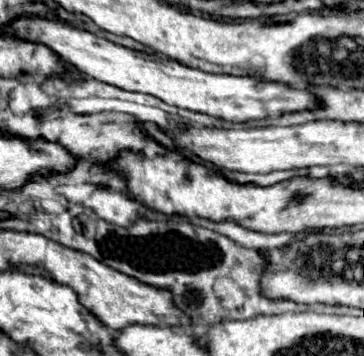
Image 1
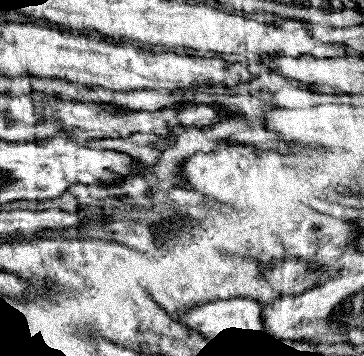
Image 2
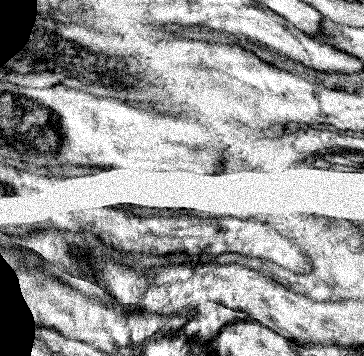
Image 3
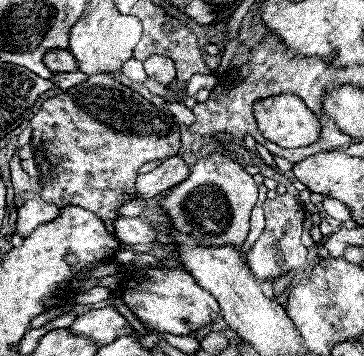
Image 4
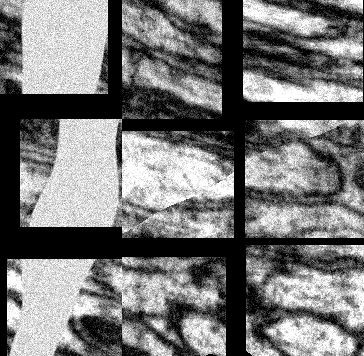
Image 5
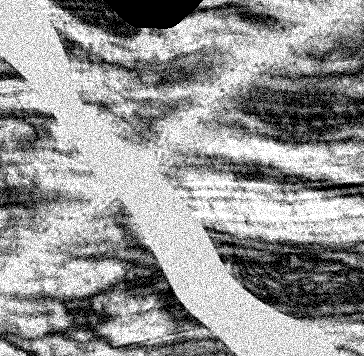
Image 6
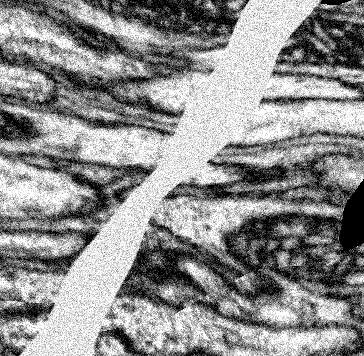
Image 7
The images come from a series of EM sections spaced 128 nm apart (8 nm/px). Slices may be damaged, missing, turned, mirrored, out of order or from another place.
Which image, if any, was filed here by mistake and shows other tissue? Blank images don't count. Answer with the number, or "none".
4

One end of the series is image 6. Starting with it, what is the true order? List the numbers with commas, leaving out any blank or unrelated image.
6, 5, 3, 7, 2, 1

